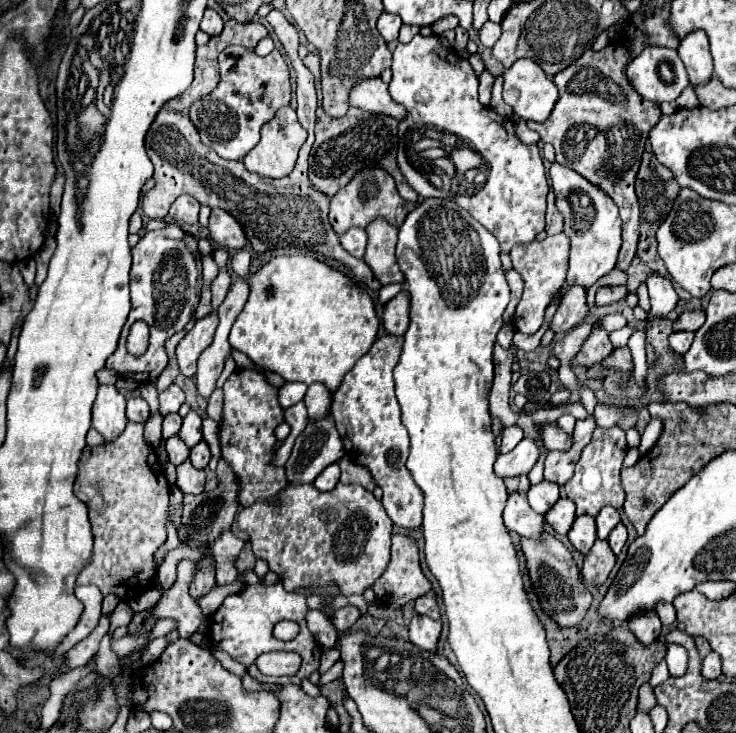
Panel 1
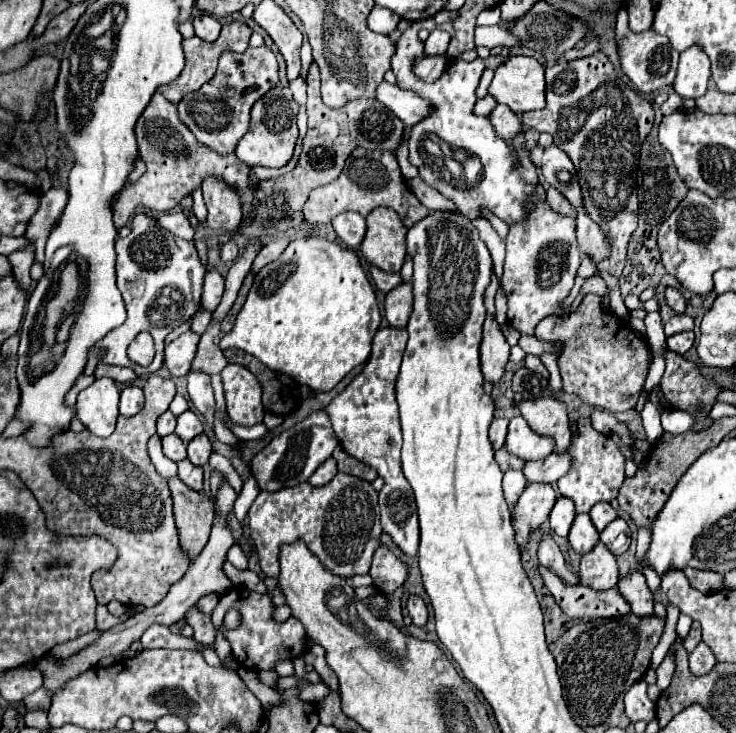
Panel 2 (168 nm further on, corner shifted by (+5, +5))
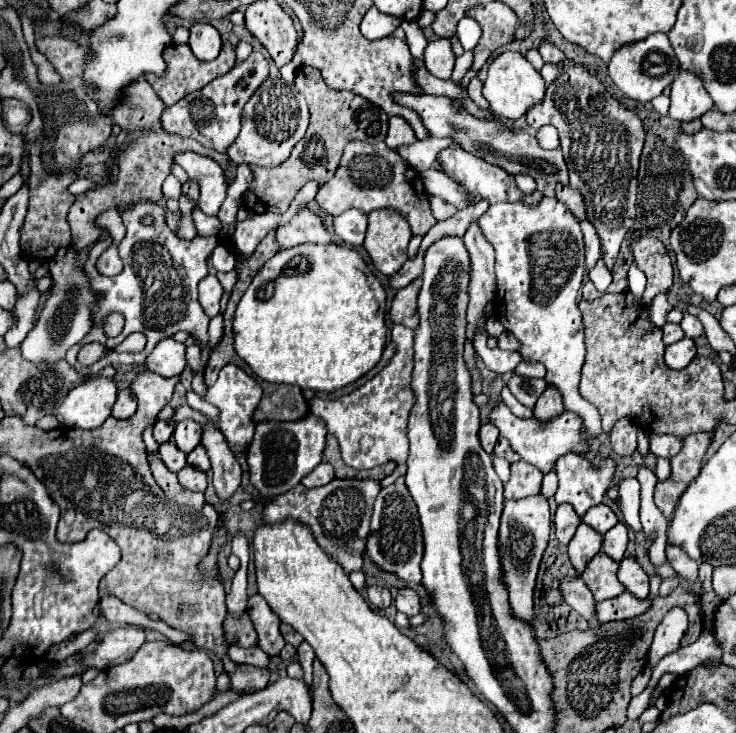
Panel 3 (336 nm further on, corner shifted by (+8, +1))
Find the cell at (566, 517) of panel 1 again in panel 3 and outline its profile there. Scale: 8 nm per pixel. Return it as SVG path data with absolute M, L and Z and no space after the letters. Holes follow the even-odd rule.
M570 503L558 505L554 515L554 535L562 545L570 543L578 525L580 525L580 517L576 515L576 511L572 511L572 505Z

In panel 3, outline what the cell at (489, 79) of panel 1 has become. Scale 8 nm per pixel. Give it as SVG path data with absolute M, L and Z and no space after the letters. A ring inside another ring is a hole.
M474 77L474 79L468 83L466 91L468 91L468 97L470 97L480 109L486 109L486 107L488 107L488 101L482 97L482 81L480 81L478 77Z

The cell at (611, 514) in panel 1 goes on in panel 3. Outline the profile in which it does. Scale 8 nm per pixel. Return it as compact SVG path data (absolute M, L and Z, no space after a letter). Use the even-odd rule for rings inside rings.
M596 505L596 507L588 509L588 513L582 517L582 521L604 535L608 529L612 529L618 523L618 517L608 505Z

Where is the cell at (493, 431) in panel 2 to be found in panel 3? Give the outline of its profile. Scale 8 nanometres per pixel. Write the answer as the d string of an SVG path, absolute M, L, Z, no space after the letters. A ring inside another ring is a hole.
M494 423L482 425L478 435L480 435L480 443L482 443L484 451L486 451L486 453L492 453L492 449L494 449L494 445L496 445L496 439L498 439L498 435L500 435L500 431L496 431L496 425L494 425Z

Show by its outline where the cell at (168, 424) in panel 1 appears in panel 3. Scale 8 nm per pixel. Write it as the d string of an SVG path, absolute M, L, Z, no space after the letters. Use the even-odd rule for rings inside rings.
M158 419L156 425L154 425L154 439L158 443L166 443L174 433L174 421L162 421Z

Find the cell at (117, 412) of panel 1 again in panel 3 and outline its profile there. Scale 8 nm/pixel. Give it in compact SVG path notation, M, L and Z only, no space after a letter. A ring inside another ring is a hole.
M92 377L74 387L54 413L60 413L64 417L64 425L68 427L96 429L110 417L116 391L118 389L112 379Z

